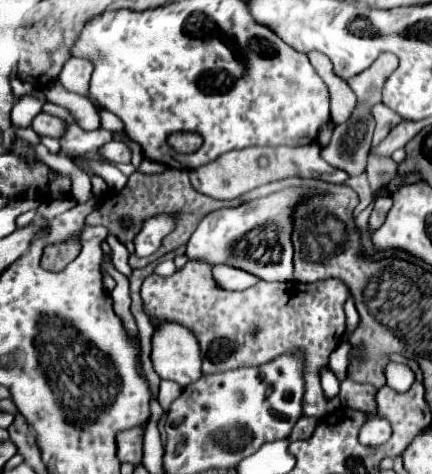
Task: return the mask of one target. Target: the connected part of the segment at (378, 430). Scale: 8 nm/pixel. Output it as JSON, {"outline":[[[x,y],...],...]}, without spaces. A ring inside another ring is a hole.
{"outline":[[[375,416],[375,418],[369,418],[367,424],[361,428],[359,442],[361,442],[363,446],[379,446],[379,444],[383,444],[385,434],[391,434],[389,422]]]}

